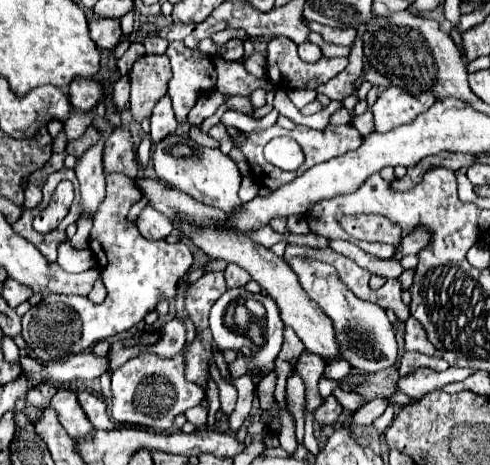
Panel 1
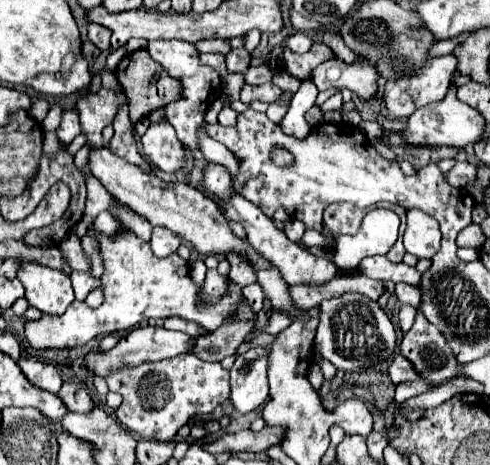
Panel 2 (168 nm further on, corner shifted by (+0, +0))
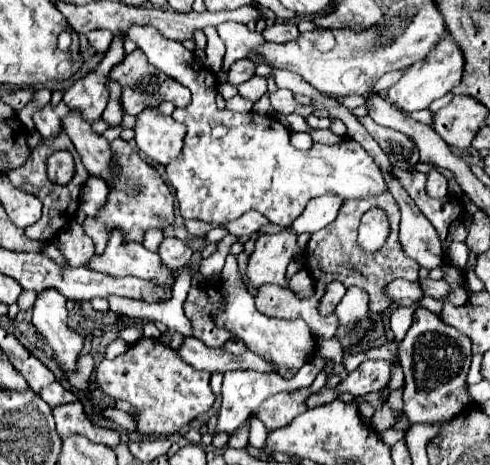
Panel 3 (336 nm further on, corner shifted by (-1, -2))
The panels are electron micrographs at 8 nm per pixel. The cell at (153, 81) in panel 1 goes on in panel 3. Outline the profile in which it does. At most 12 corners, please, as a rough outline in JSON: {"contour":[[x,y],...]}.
{"contour":[[138,49],[112,69],[122,109],[138,115],[170,101],[190,103],[190,91],[146,61]]}

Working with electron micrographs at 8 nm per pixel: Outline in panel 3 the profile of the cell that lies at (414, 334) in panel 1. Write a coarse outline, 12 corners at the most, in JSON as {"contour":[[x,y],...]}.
{"contour":[[416,307],[398,347],[404,415],[454,419],[472,405],[472,343]]}

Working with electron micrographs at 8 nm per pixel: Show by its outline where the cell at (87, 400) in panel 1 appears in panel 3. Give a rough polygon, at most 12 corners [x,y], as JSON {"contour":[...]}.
{"contour":[[58,381],[40,391],[50,407],[78,399]]}

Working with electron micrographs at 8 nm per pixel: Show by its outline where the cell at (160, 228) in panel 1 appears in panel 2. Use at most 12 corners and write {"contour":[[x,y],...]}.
{"contour":[[153,227],[151,249],[157,257],[175,253],[181,239]]}

